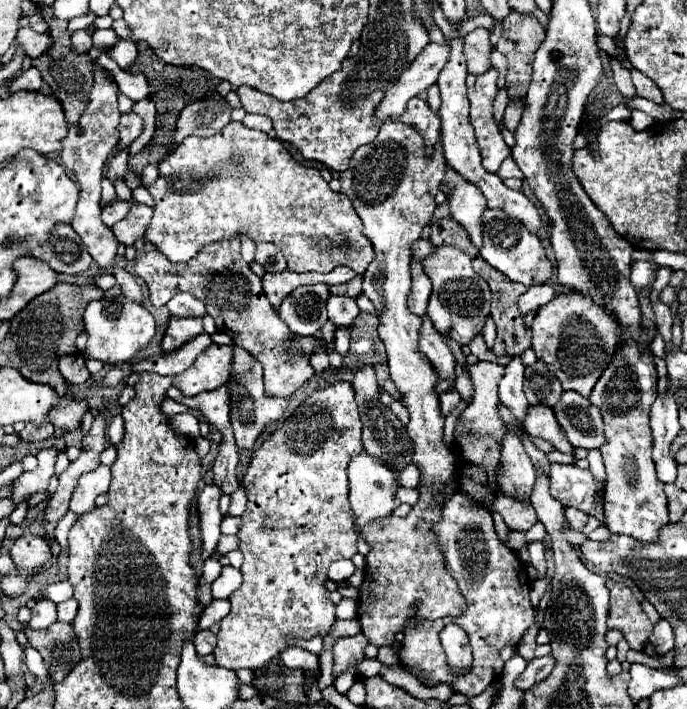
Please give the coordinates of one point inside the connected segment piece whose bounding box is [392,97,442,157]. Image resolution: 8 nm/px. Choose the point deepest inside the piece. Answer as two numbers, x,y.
418,115

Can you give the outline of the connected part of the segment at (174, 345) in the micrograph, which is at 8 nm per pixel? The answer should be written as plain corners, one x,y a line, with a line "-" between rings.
170,317
162,337
162,351
170,353
172,349
178,349
180,345
184,345
184,341
190,341
202,331
204,329
200,317

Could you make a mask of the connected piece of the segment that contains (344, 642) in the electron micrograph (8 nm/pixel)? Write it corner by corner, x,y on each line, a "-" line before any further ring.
358,633
356,637
344,637
344,639
336,641
336,647
334,647
334,669
336,669
336,673
342,673
346,667
358,669
366,643
368,643
368,639
362,633

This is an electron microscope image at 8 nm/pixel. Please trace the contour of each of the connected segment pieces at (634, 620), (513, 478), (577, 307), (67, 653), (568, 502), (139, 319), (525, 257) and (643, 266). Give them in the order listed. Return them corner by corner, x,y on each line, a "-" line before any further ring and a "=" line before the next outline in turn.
606,579
606,587
610,591
608,629
618,629
628,641
630,649
644,651
652,633
652,623
642,611
642,605
624,583
=
508,427
502,439
502,465
500,465
500,485
502,489
518,499
528,499
534,485
534,465
524,451
518,435
=
578,291
560,293
550,303
542,305
532,321
532,333
532,349
536,357
556,373
566,391
576,391
582,397
590,395
592,387
624,341
616,315
594,305
592,297
=
56,621
42,631
32,631
28,627
24,631
30,647
34,647
42,655
50,681
62,683
82,657
72,625
=
558,465
550,467
550,495
558,499
564,507
582,509
586,515
594,515
600,525
606,525
606,515
596,503
596,493
600,483
594,479
590,469
580,469
578,465
=
124,295
114,299
100,299
92,301
84,313
88,343
84,349
86,359
100,359
106,365
118,365
130,361
138,351
146,349
146,345
154,337
154,317
144,305
128,301
=
486,209
482,215
482,249
480,255
494,269
502,271
510,281
522,283
526,287
544,285
552,275
552,263
544,253
542,241
532,235
518,219
508,217
502,209
=
636,261
632,265
632,285
636,289
644,289
644,287
652,287
654,279
656,279
656,265
652,261

